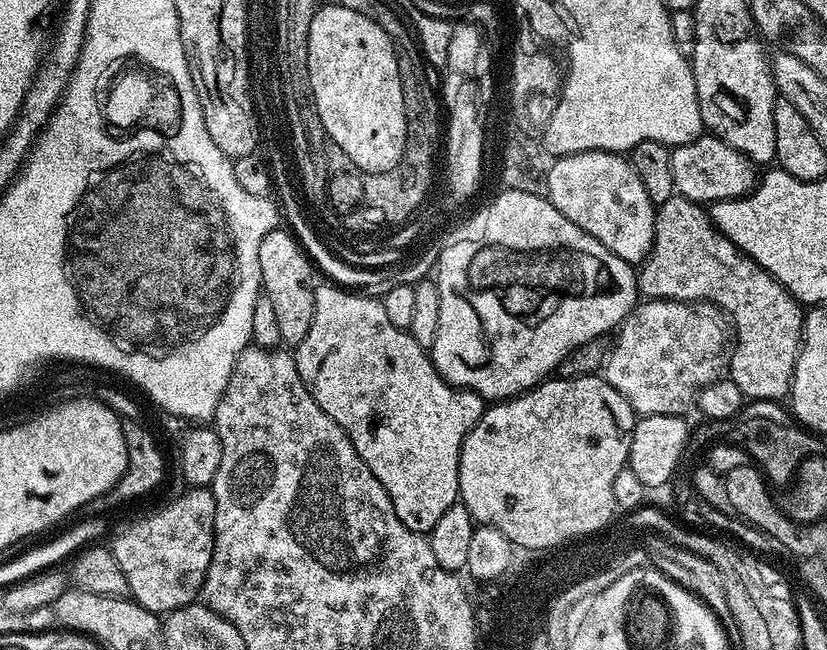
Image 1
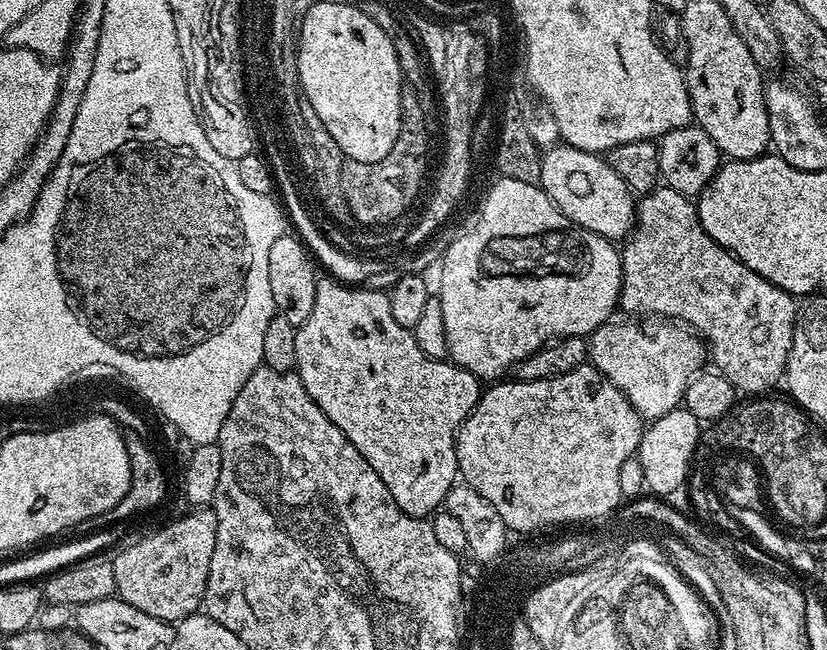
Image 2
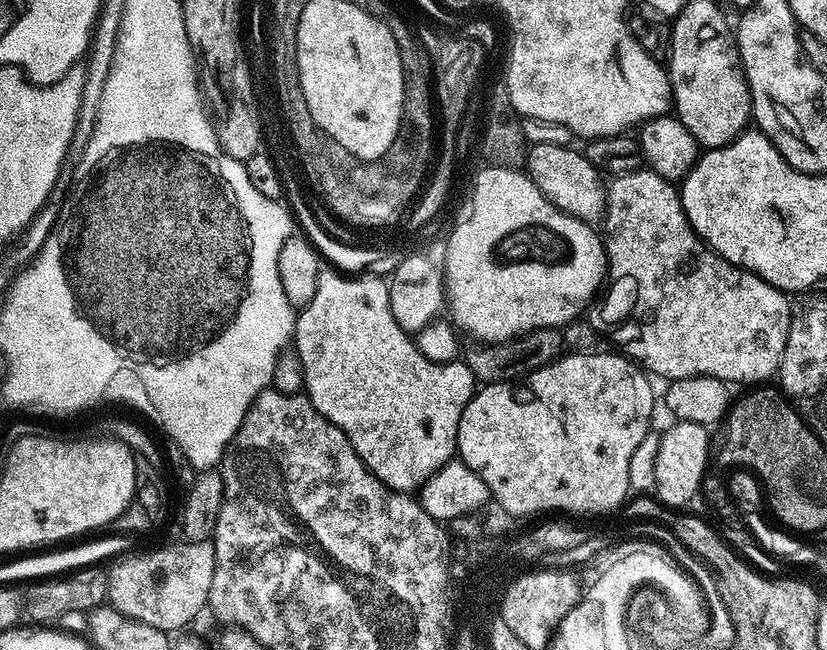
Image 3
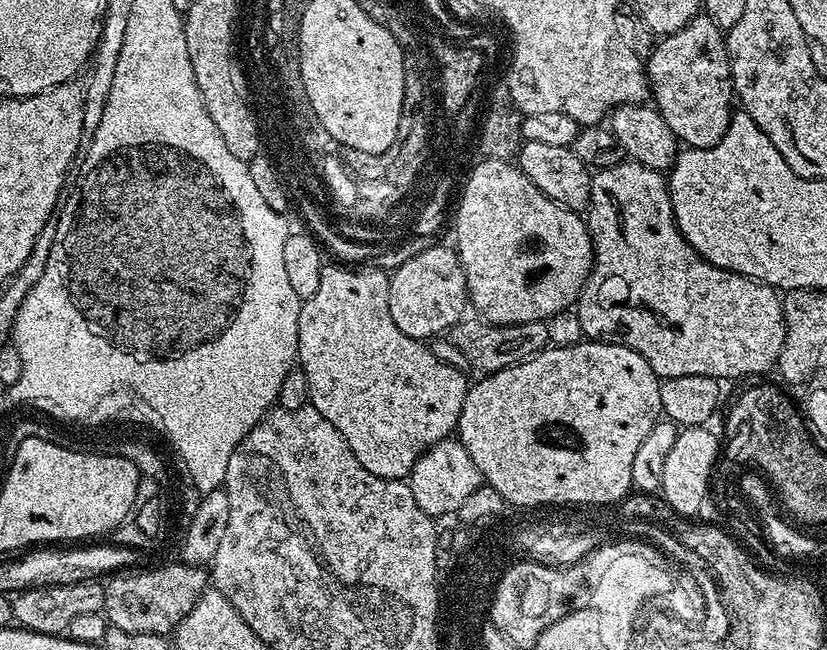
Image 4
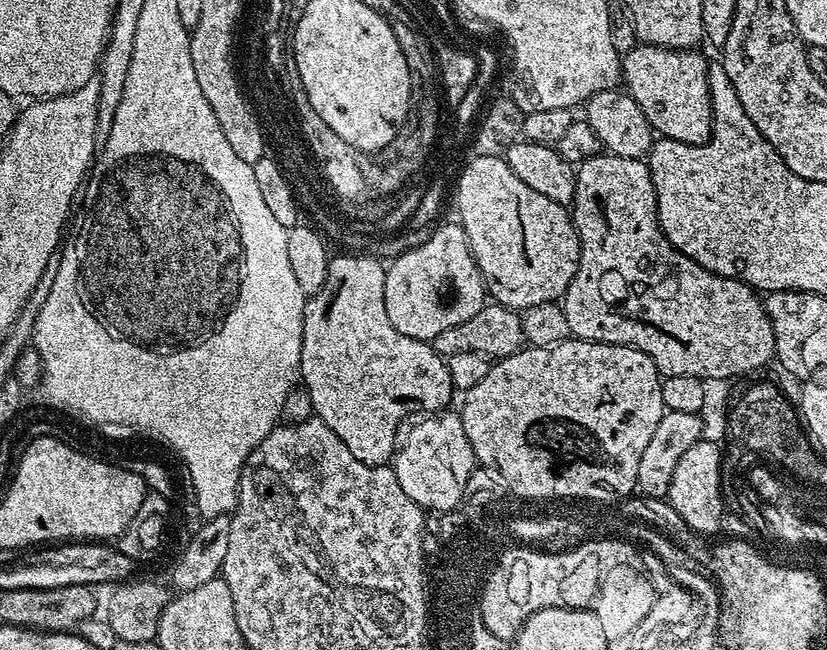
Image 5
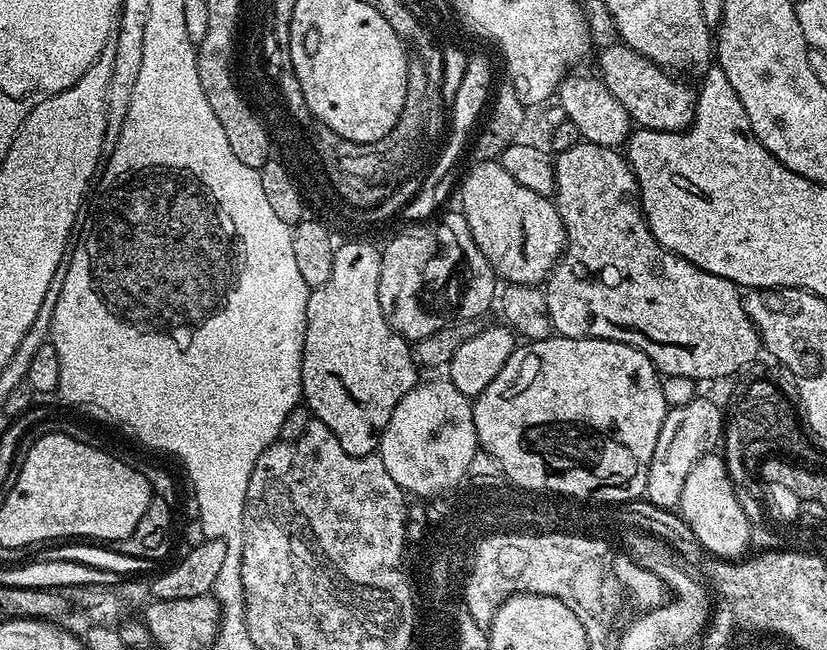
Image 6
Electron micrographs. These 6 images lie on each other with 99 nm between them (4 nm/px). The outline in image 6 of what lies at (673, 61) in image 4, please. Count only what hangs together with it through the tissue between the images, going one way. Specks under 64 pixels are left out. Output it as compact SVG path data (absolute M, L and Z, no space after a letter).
M623 42L599 49L598 55L600 55L598 75L604 81L606 90L610 90L610 94L614 94L614 98L618 98L618 102L622 102L622 106L626 106L629 121L633 125L649 128L655 132L682 132L692 123L692 119L696 116L697 93L693 89L691 92L682 81L675 80L672 77L675 75L669 74L650 58L638 54L638 50L626 46Z

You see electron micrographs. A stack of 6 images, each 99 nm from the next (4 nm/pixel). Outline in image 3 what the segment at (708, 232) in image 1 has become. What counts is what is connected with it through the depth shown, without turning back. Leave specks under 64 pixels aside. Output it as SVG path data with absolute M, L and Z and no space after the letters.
M641 170L631 172L625 176L615 177L611 183L606 188L606 207L602 217L602 225L604 224L604 228L602 227L604 253L608 256L608 281L606 291L603 293L603 296L605 295L604 304L597 303L591 309L591 312L593 311L592 316L590 315L592 327L596 329L601 337L609 336L614 343L621 344L625 348L621 349L641 369L647 370L653 377L665 376L665 381L668 382L690 378L691 376L713 376L724 381L729 386L735 386L735 384L760 386L771 381L768 379L771 376L773 379L780 371L780 359L786 350L786 338L790 330L793 310L793 305L788 304L789 297L781 292L779 288L766 283L762 277L756 276L753 272L747 272L745 268L739 268L730 262L726 262L726 258L722 258L713 248L708 247L700 239L699 234L690 226L690 222L686 218L686 210L682 210L680 189L673 181L662 178L657 172Z

